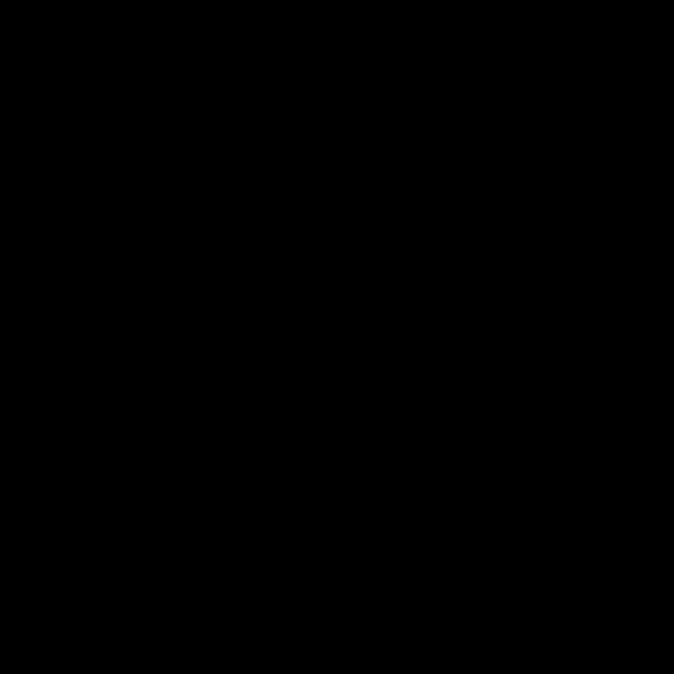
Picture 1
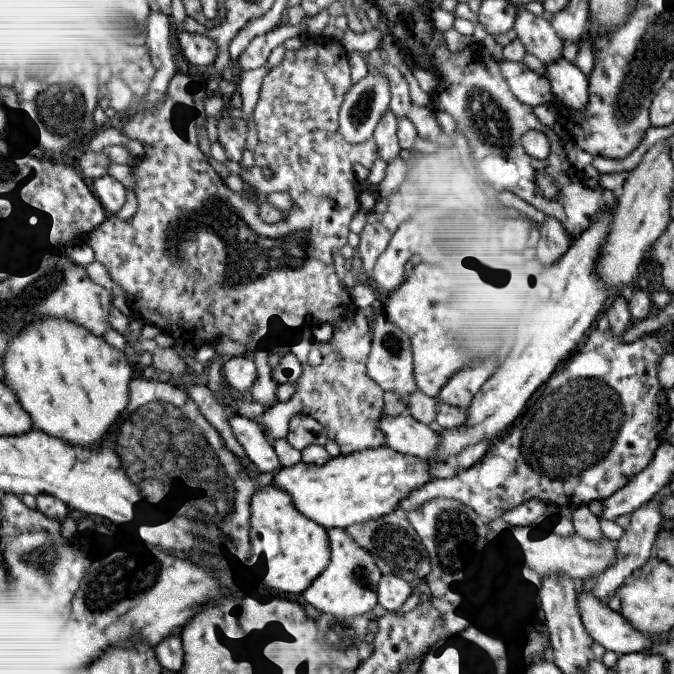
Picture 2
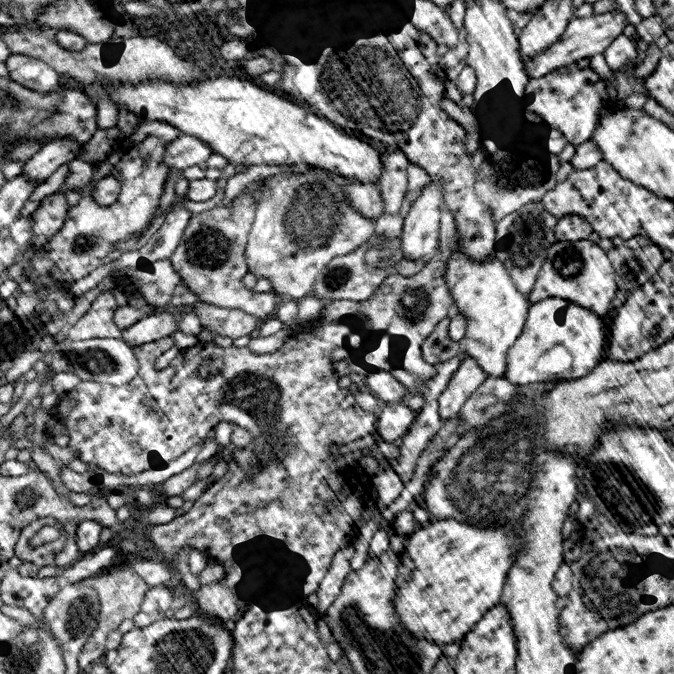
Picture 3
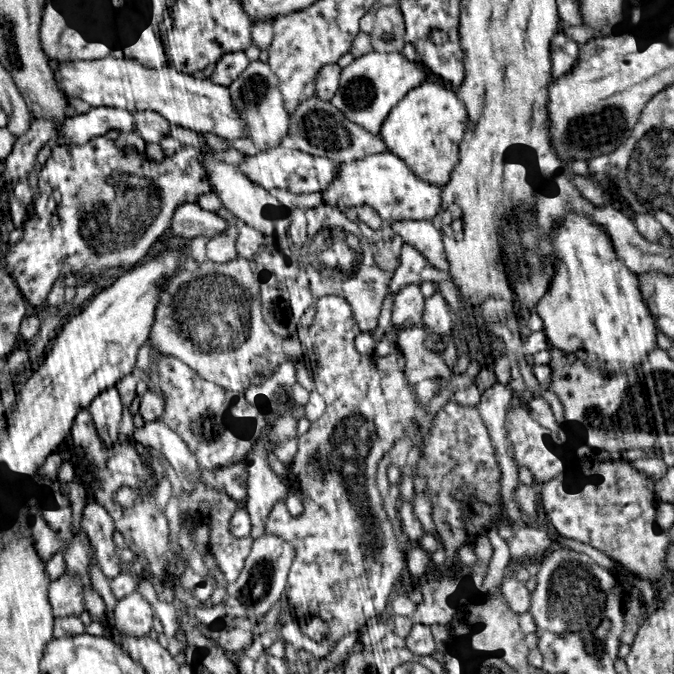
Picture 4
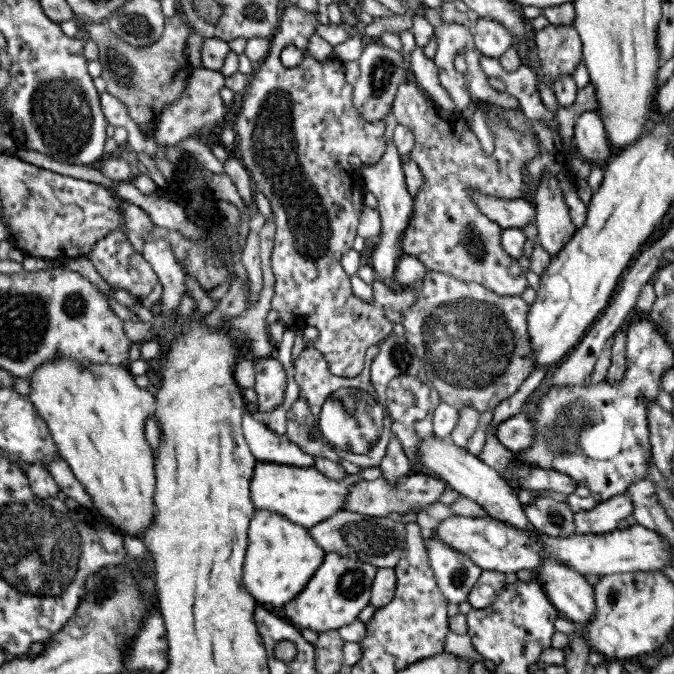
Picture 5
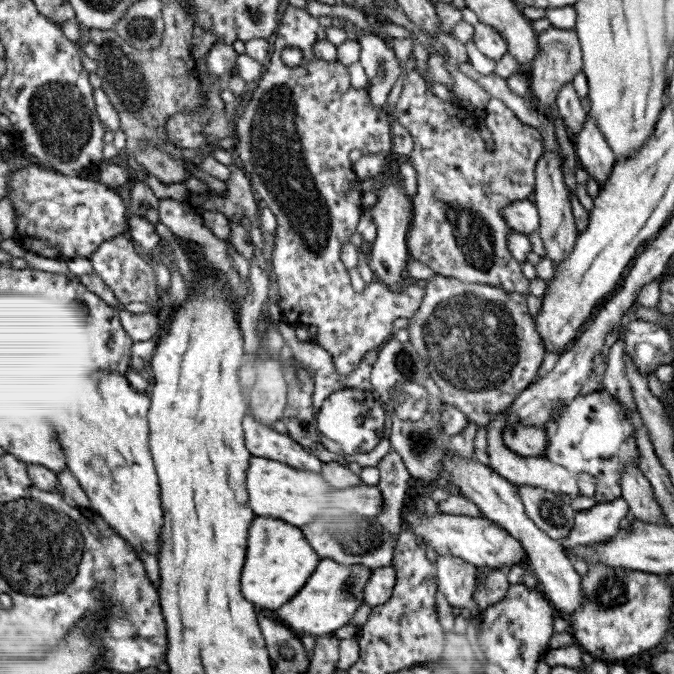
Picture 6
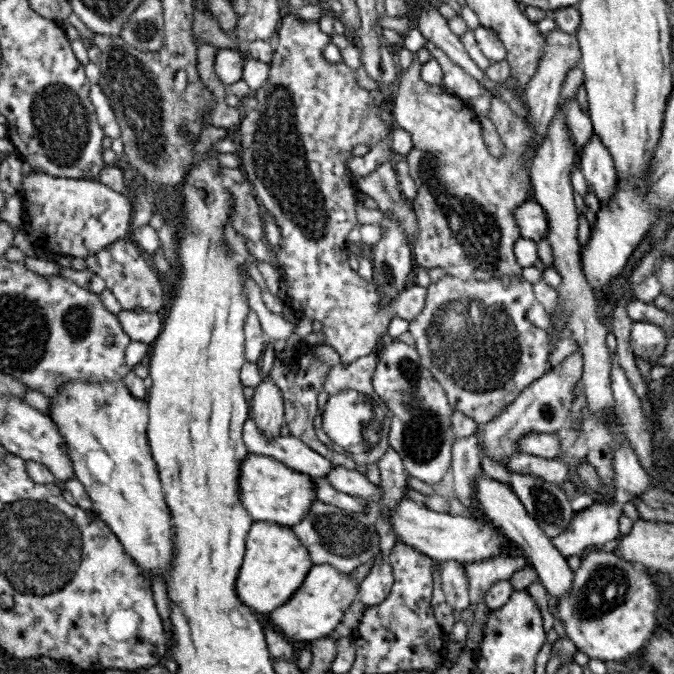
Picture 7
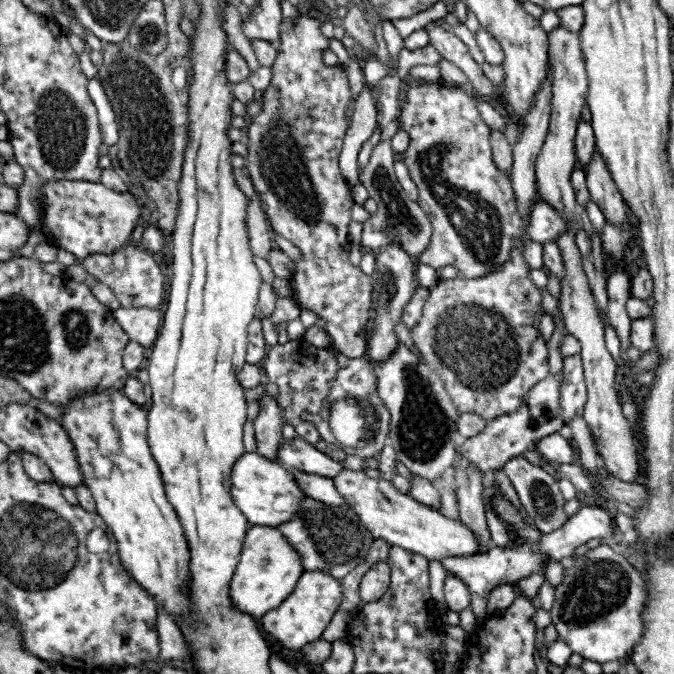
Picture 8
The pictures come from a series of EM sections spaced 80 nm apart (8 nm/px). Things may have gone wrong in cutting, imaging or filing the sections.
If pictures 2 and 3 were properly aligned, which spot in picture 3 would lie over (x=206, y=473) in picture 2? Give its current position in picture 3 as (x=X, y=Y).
(x=500, y=433)

